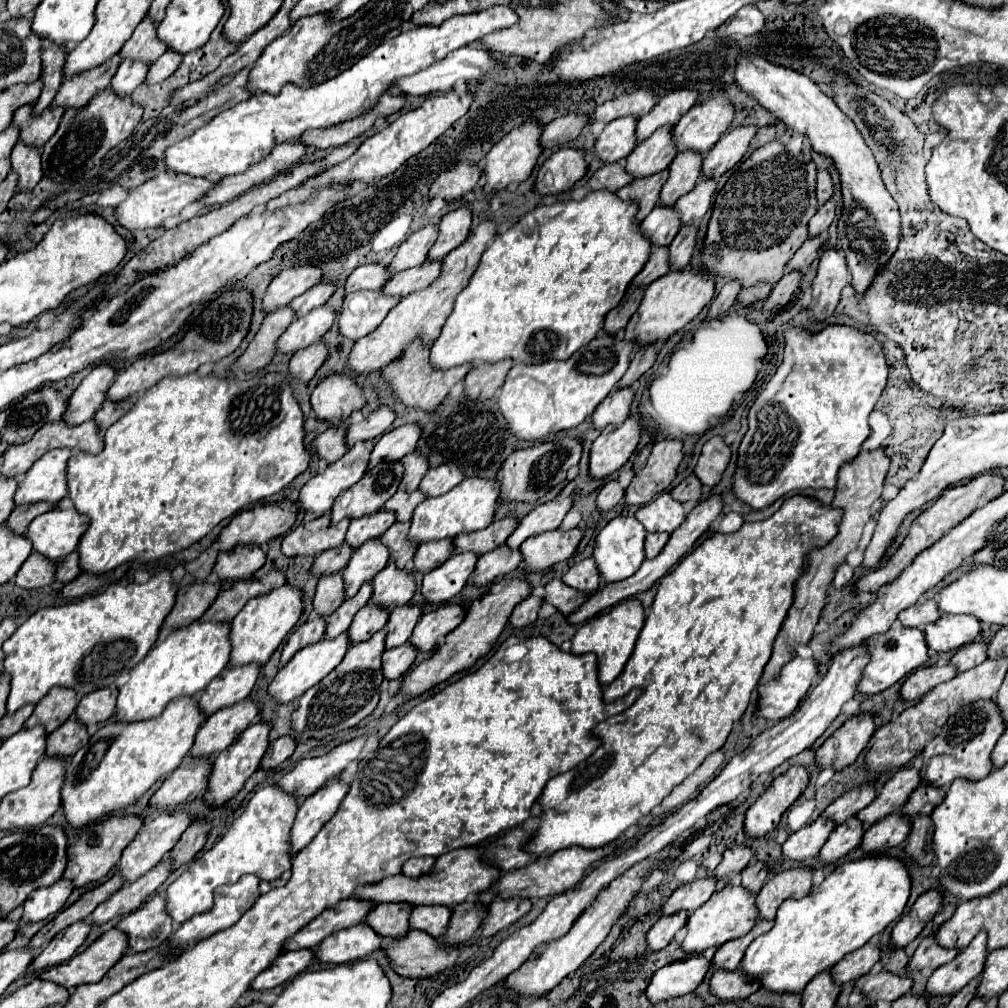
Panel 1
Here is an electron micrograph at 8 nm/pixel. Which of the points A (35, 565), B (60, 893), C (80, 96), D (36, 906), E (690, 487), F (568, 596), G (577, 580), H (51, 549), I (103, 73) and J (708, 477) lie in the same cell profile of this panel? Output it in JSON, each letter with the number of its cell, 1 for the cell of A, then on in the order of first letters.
{"A":1,"B":2,"C":3,"D":2,"E":4,"F":5,"G":6,"H":7,"I":3,"J":8}

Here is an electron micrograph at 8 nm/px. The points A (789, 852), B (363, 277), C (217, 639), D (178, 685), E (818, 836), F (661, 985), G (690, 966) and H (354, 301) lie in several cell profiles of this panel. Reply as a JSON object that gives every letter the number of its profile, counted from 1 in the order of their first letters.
{"A":1,"B":2,"C":3,"D":3,"E":1,"F":4,"G":4,"H":5}

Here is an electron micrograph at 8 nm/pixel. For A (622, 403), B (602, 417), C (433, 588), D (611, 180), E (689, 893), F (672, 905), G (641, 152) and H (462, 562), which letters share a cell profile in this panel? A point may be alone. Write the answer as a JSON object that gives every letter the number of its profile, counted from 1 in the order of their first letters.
{"A":1,"B":1,"C":2,"D":3,"E":4,"F":4,"G":5,"H":2}

